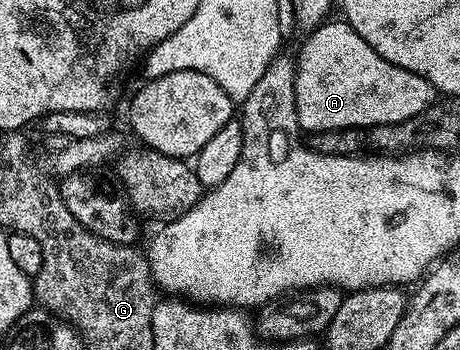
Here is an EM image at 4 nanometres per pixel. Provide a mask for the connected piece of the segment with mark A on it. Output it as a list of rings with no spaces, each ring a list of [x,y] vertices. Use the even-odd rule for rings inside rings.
[[[325,21],[295,56],[294,101],[301,132],[341,131],[410,121],[437,102],[438,92],[426,77],[402,69],[378,53],[346,21]]]

